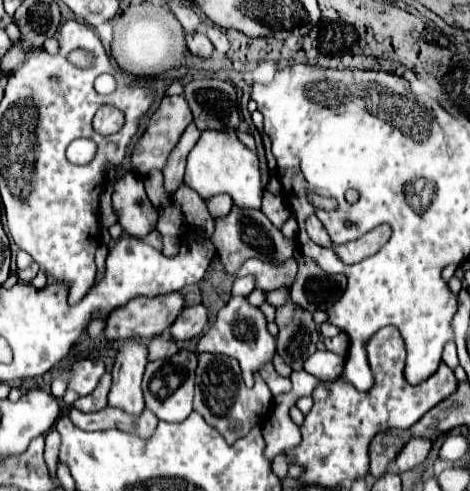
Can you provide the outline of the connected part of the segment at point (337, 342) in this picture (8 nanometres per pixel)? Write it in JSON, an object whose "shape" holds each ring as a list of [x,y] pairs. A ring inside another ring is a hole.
{"shape":[[[339,333],[337,337],[325,339],[323,343],[325,343],[325,347],[327,347],[329,351],[333,351],[333,353],[337,353],[337,355],[345,357],[345,353],[347,353],[347,345],[349,345],[349,339],[347,339],[347,335],[345,335],[345,333]]]}

